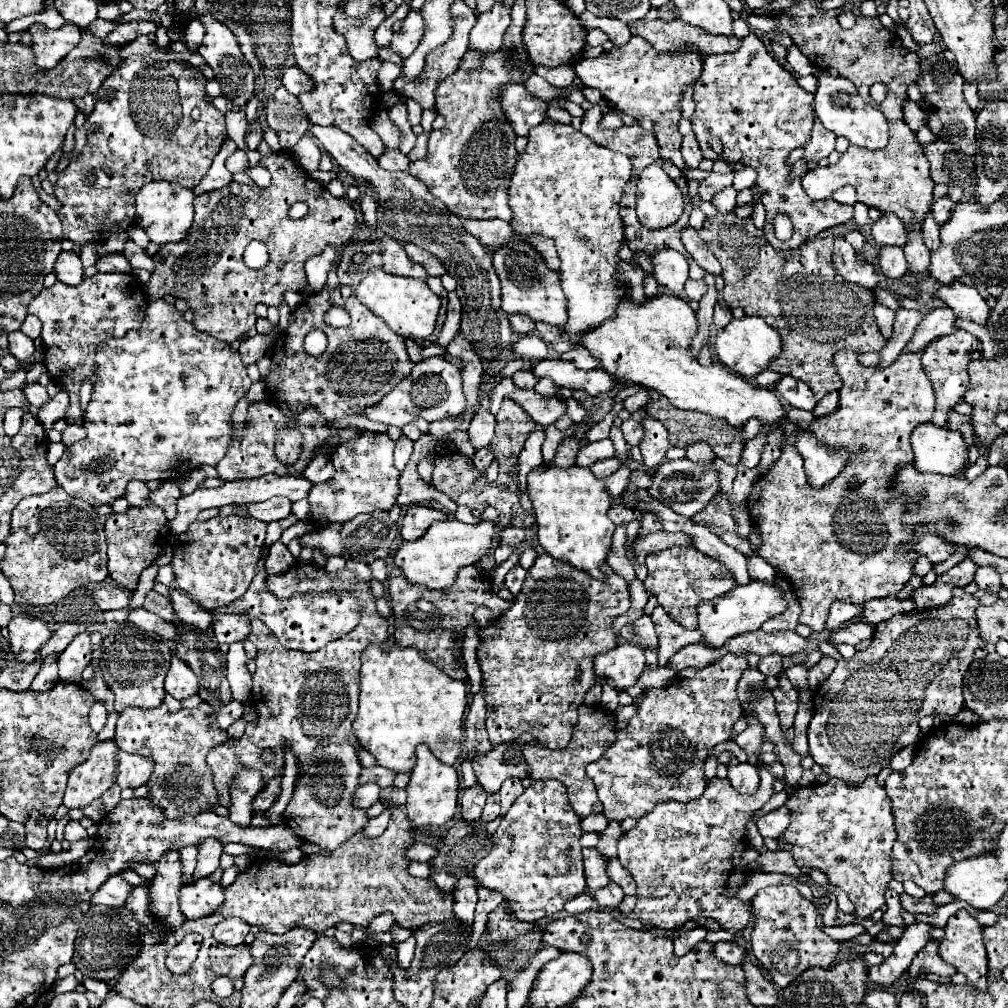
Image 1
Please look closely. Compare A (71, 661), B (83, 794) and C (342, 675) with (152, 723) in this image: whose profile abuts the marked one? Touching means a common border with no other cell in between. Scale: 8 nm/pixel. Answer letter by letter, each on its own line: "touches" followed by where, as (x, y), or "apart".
A: apart
B: touches (117, 744)
C: touches (211, 770)

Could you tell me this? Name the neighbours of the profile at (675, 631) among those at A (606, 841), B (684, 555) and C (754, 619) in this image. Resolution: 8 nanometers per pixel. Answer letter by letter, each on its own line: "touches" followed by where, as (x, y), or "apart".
A: apart
B: touches (674, 619)
C: touches (699, 634)

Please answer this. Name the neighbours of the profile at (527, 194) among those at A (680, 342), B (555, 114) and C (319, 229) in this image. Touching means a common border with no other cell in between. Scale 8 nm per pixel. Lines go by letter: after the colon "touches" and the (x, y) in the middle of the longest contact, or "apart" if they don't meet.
A: touches (605, 320)
B: touches (560, 123)
C: apart

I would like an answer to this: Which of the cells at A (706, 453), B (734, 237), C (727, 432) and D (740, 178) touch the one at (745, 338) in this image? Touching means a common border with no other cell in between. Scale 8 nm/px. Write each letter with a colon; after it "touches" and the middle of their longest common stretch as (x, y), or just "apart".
A: apart
B: touches (772, 328)
C: apart
D: apart

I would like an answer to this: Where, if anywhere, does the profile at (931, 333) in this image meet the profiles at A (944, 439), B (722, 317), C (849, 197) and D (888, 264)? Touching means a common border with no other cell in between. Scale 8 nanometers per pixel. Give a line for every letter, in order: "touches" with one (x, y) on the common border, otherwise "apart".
A: apart
B: apart
C: apart
D: apart

